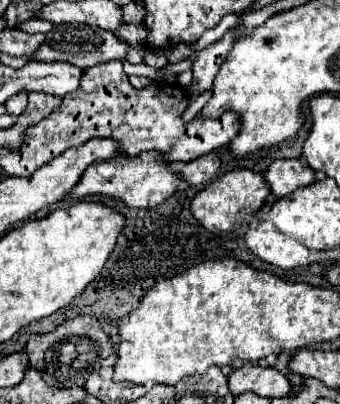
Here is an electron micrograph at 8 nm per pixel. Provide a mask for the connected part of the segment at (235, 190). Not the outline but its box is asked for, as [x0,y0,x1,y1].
[191,170,269,232]

